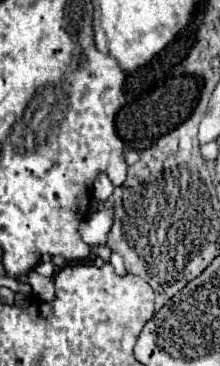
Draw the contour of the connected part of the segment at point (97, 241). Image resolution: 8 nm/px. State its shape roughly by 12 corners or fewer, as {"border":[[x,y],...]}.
{"border":[[113,211],[87,215],[79,233],[87,245],[107,243]]}

